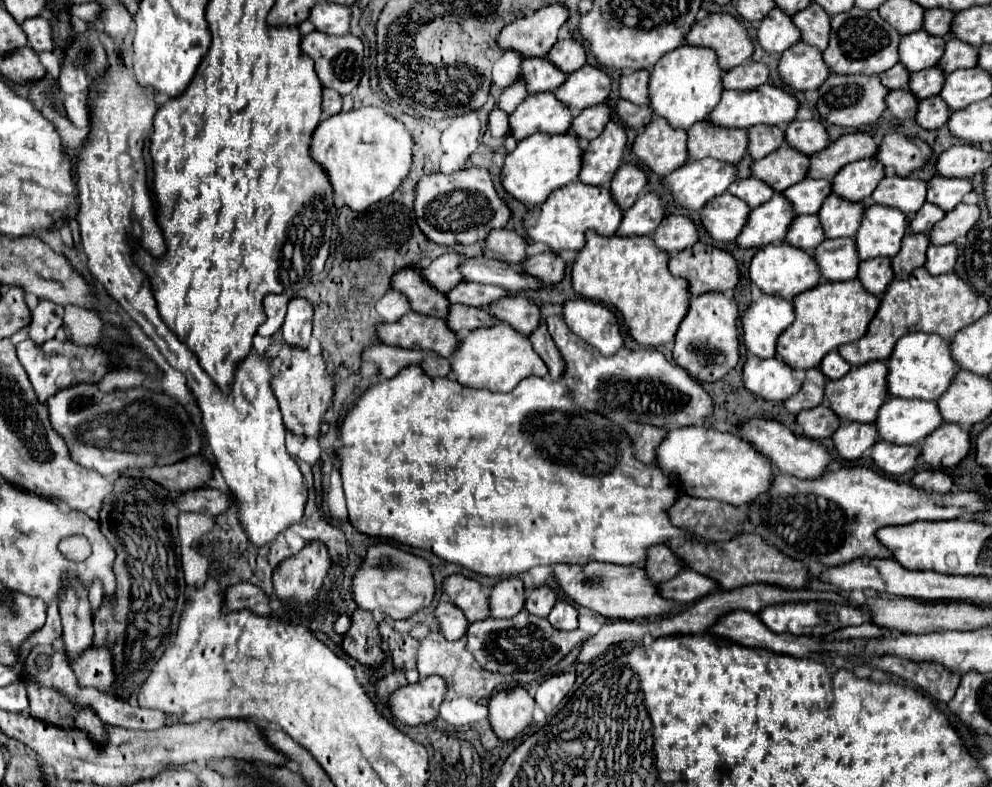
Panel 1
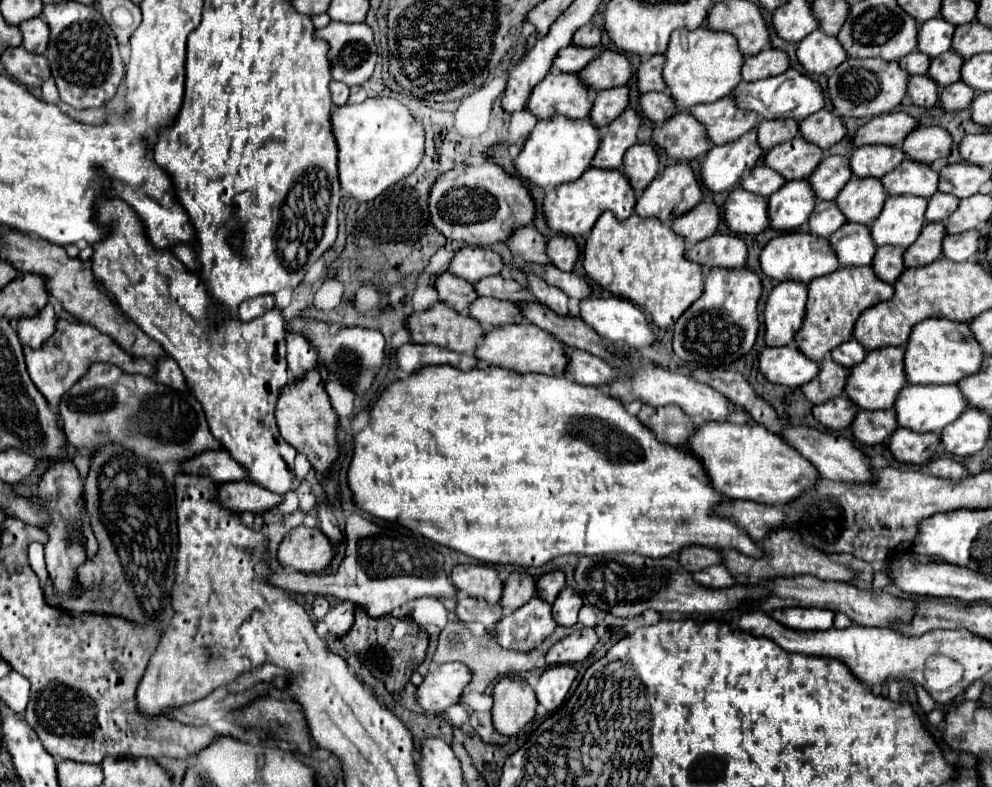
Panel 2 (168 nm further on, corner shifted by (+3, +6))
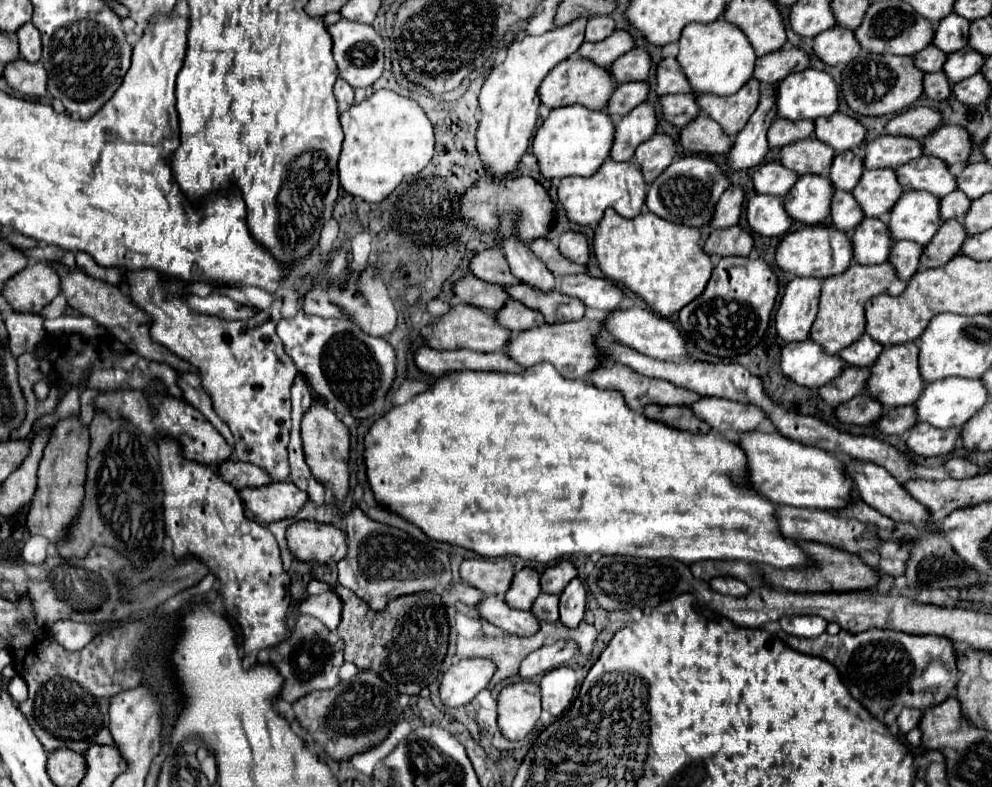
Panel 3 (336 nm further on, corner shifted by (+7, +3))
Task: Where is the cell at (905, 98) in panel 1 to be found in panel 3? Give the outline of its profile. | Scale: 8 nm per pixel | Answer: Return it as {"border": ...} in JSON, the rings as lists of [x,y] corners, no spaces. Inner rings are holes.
{"border":[[[943,71],[937,73],[925,73],[923,75],[923,91],[933,101],[943,101],[951,97],[951,83],[947,83],[947,77]]]}

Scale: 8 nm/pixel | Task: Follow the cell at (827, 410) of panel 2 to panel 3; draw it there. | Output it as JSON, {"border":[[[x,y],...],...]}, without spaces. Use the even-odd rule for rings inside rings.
{"border":[[[861,393],[849,399],[847,403],[841,403],[835,409],[835,417],[841,423],[851,423],[851,425],[871,425],[873,419],[877,419],[883,413],[883,407],[879,401],[871,399],[869,395]]]}

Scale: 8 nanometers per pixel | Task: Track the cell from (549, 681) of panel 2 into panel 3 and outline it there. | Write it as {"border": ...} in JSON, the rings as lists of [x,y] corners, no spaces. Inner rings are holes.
{"border":[[[557,667],[547,671],[539,683],[543,709],[559,717],[571,705],[575,695],[575,685],[577,685],[577,679],[573,669]]]}

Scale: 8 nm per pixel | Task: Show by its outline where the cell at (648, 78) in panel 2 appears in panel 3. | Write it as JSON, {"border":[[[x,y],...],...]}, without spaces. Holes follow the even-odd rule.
{"border":[[[673,57],[663,59],[657,65],[657,73],[655,73],[655,93],[667,95],[671,91],[687,91],[691,93],[691,87],[687,87],[687,79],[683,79],[683,75],[679,75],[679,63],[675,63]]]}

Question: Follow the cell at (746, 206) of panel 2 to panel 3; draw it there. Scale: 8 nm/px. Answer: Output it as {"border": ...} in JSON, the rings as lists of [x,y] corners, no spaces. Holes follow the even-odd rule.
{"border":[[[753,195],[745,205],[745,219],[749,229],[763,237],[783,235],[791,227],[791,217],[785,213],[779,197],[771,195]]]}

